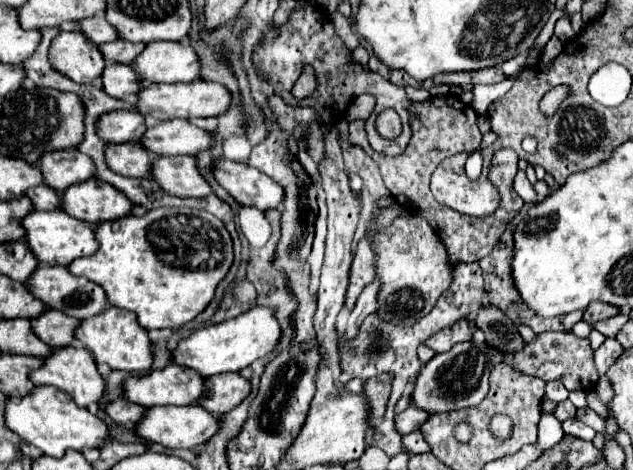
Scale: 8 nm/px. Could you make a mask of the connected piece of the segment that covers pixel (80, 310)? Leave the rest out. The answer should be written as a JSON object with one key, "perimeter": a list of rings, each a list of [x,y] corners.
{"perimeter":[[[39,266],[33,272],[33,276],[25,282],[25,286],[31,290],[31,294],[35,294],[35,298],[43,300],[49,308],[61,310],[63,314],[69,314],[71,318],[77,318],[77,320],[93,318],[109,308],[105,290],[101,290],[97,284],[93,284],[87,278],[77,278],[69,274],[67,266]]]}

